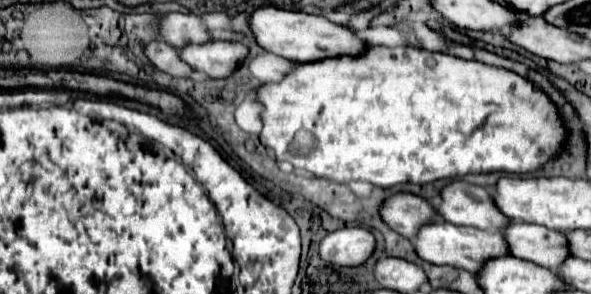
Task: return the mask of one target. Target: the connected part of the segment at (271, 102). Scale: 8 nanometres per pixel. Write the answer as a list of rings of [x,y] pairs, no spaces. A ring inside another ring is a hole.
[[[369,46],[359,56],[335,56],[335,58],[325,58],[319,62],[297,64],[283,80],[259,86],[255,90],[255,100],[263,106],[263,112],[261,112],[263,130],[259,134],[259,140],[263,146],[271,148],[275,152],[277,160],[287,160],[299,170],[307,170],[319,178],[325,176],[339,184],[347,184],[351,180],[363,180],[363,182],[371,182],[375,186],[387,188],[387,186],[405,184],[405,182],[427,184],[433,180],[497,172],[497,170],[509,172],[509,174],[527,174],[527,172],[535,172],[535,170],[543,168],[553,156],[559,154],[559,150],[565,142],[565,130],[563,130],[561,122],[557,120],[557,108],[529,80],[521,78],[519,74],[515,74],[511,70],[487,66],[477,60],[463,60],[463,58],[455,58],[449,54],[425,52],[425,50],[415,50],[415,48]]]

